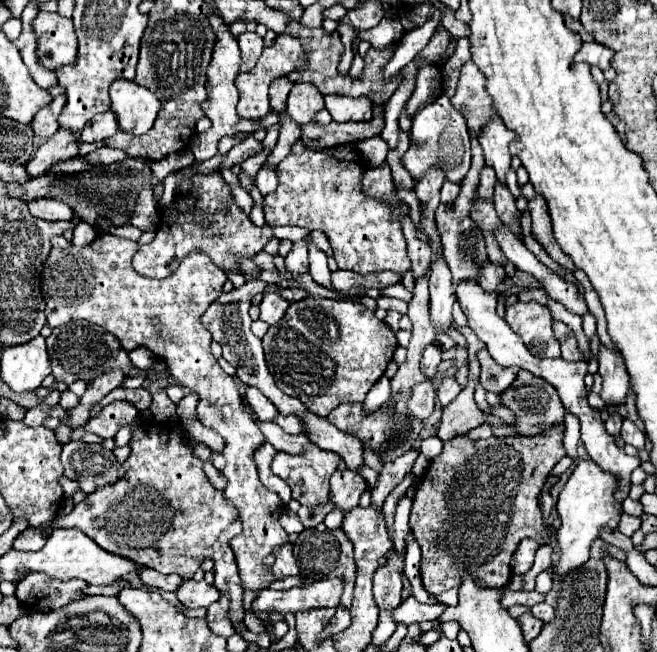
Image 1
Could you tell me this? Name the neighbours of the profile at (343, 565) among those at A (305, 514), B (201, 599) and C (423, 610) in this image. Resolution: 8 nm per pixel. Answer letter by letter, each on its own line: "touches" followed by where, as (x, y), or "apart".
A: touches (312, 527)
B: apart
C: apart

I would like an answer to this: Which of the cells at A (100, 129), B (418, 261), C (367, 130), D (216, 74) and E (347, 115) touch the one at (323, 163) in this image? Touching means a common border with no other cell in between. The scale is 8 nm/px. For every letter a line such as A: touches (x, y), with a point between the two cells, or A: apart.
A: apart
B: touches (405, 240)
C: touches (324, 148)
D: apart
E: apart

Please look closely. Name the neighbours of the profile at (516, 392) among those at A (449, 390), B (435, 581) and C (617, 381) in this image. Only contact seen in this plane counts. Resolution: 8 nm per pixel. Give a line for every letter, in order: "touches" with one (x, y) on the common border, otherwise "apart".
A: apart
B: touches (540, 432)
C: apart

